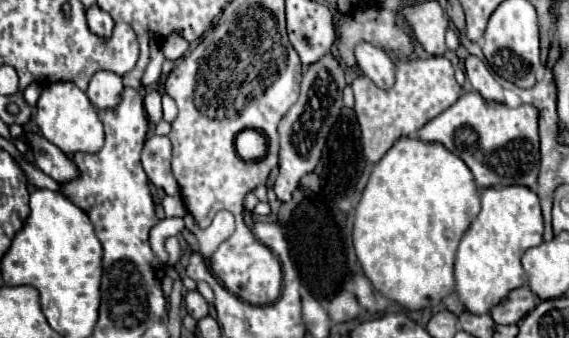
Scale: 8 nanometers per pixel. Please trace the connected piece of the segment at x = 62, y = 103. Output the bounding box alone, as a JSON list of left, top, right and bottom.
[36,82,104,154]

